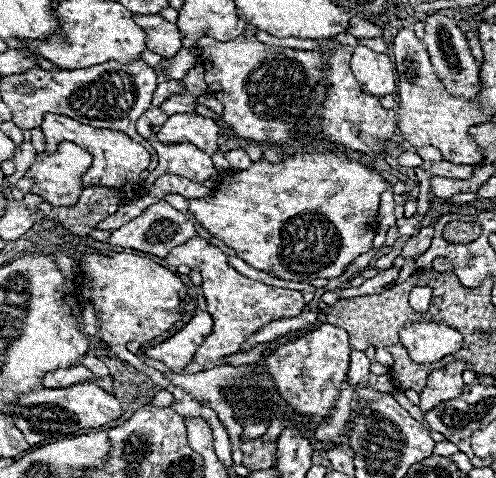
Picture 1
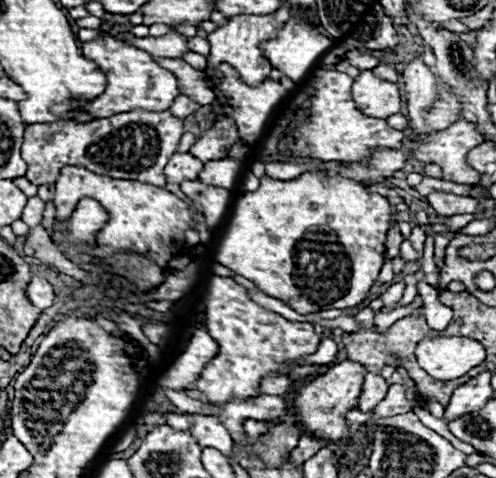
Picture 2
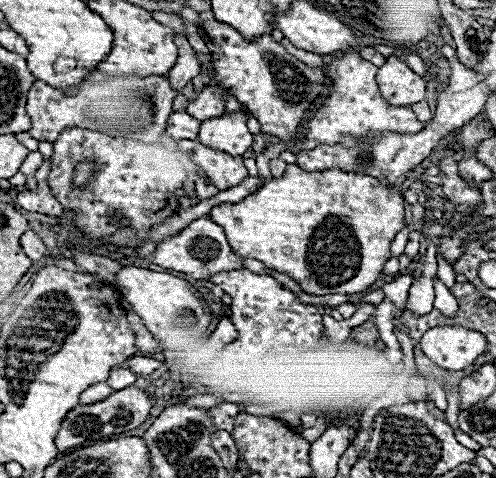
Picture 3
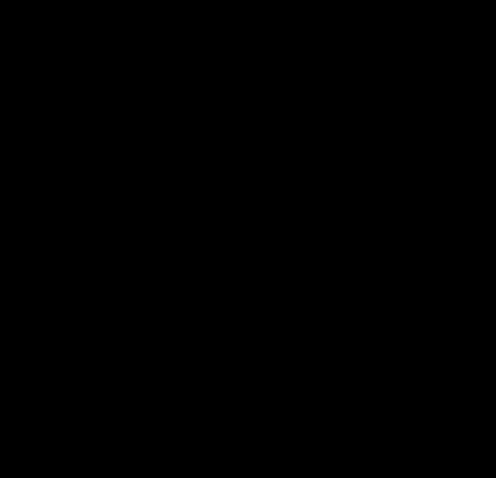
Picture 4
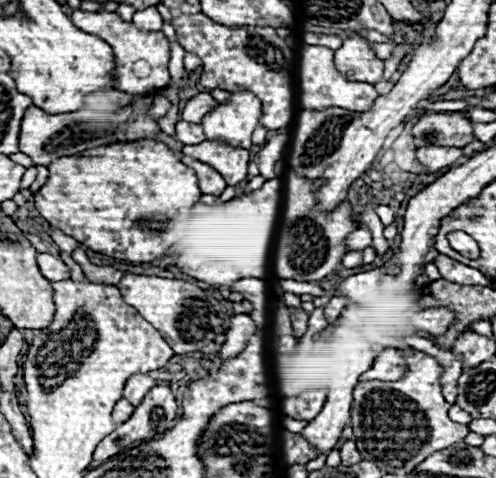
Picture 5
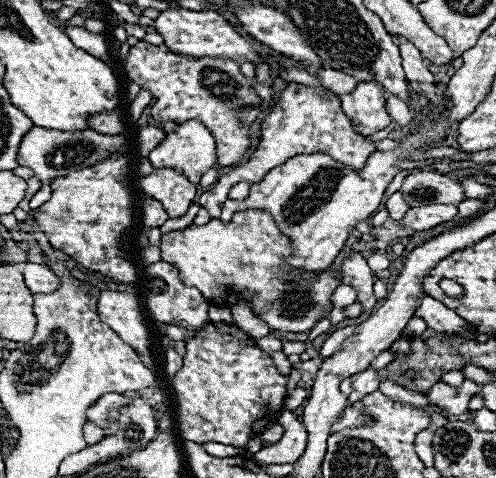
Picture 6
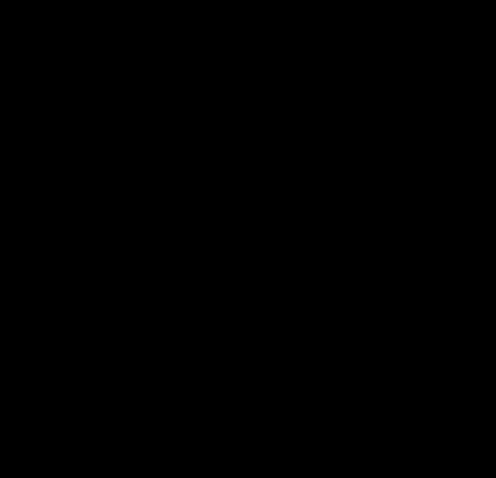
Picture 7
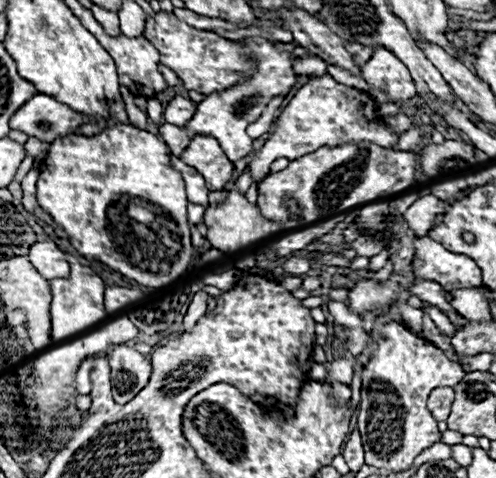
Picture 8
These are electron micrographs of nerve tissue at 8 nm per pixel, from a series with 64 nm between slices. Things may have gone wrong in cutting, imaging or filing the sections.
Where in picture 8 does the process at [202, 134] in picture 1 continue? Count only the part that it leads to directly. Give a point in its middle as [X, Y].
[222, 117]

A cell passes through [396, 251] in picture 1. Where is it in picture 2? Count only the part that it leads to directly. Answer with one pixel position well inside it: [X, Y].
[393, 295]

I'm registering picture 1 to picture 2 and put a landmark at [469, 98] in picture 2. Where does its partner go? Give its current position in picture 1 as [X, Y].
[455, 77]

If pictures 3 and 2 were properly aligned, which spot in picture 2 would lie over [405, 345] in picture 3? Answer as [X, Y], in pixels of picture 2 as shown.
[398, 354]

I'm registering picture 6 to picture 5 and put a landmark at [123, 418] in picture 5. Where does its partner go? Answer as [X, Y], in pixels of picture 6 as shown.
[95, 440]

